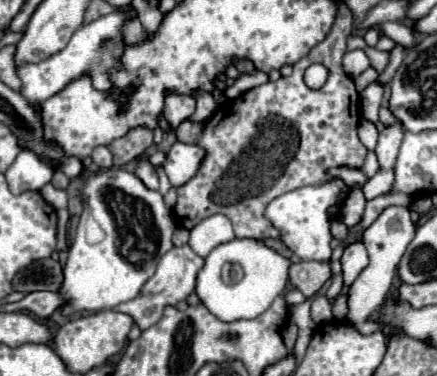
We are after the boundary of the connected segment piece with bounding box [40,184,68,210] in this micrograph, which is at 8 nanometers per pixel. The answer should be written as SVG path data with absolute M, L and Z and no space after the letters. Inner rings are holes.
M48 184L48 186L44 186L44 188L40 190L40 194L42 194L42 196L46 198L46 202L50 202L50 206L54 206L56 210L66 208L68 198L66 198L66 192L64 192L64 190L56 190L52 184Z

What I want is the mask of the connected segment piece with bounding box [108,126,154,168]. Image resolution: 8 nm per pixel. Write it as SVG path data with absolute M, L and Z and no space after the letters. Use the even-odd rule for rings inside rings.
M136 126L134 130L128 130L126 136L116 138L108 144L108 150L114 156L114 168L128 164L136 156L148 152L152 148L152 130L146 126Z

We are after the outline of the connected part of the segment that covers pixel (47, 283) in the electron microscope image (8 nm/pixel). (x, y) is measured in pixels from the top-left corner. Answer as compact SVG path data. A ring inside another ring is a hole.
M42 258L38 262L32 262L30 266L22 268L16 276L14 276L14 292L22 292L22 294L30 294L30 292L38 292L38 290L48 290L48 292L60 292L64 282L64 274L62 274L62 264L56 258Z

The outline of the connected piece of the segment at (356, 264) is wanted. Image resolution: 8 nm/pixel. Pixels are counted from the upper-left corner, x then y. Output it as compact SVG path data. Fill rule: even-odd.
M354 242L346 246L344 256L342 256L342 274L344 274L344 284L350 286L358 274L368 266L368 254L362 242Z

